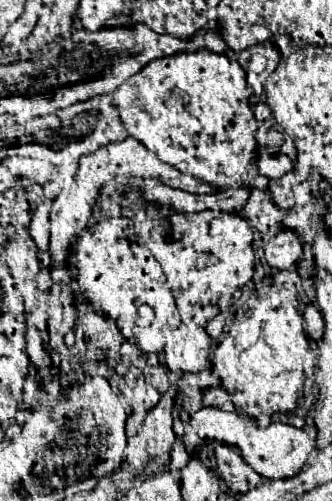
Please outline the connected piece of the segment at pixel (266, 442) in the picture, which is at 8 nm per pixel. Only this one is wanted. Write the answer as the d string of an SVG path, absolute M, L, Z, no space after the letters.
M200 406L190 416L190 424L202 440L216 440L236 448L240 456L264 478L288 478L298 474L314 448L314 438L310 438L304 428L282 422L270 422L266 428L258 428L250 420L246 420L244 414L236 410L226 412L216 406Z

